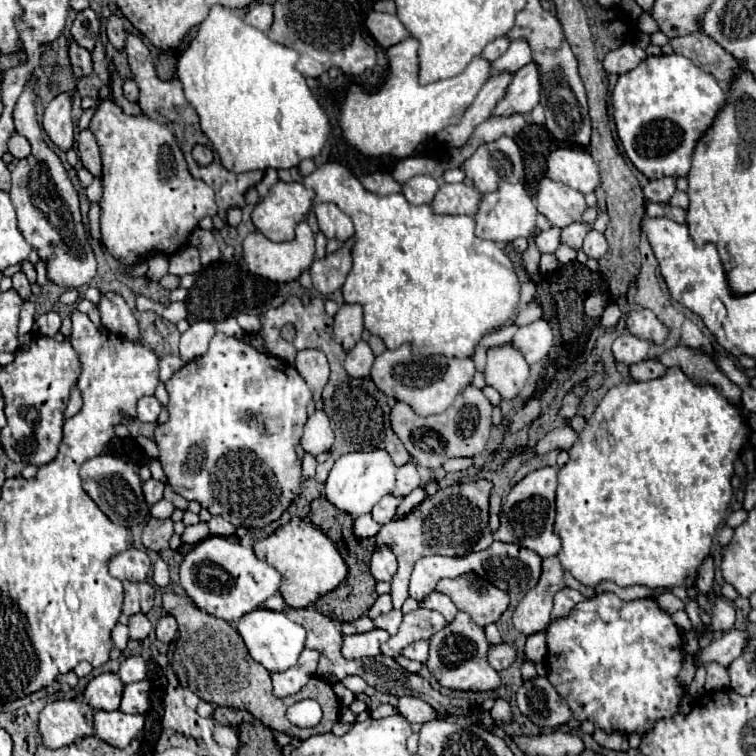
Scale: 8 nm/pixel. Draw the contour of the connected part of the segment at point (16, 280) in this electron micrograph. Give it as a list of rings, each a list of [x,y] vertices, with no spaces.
[[[23,272],[13,274],[13,288],[19,292],[21,298],[29,298],[31,296],[31,288],[29,288],[29,280]]]

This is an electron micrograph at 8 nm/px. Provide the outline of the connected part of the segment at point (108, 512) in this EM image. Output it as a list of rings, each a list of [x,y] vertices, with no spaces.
[[[101,454],[91,460],[87,460],[81,466],[81,480],[83,480],[83,490],[91,496],[91,500],[97,504],[97,508],[113,522],[125,528],[133,526],[143,526],[149,518],[149,506],[145,502],[143,490],[141,490],[141,478],[137,474],[137,468],[121,458]]]

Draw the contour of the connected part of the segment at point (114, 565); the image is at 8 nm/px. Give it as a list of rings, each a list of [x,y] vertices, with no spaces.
[[[133,546],[133,548],[109,558],[107,566],[109,566],[109,574],[119,580],[141,582],[147,578],[149,570],[151,570],[151,560],[143,550]]]

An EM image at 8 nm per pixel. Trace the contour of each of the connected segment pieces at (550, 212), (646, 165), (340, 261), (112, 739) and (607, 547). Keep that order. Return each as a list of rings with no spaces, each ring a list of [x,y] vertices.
[[[541,178],[537,186],[537,210],[553,224],[553,226],[569,226],[581,220],[587,204],[581,192],[555,182],[551,178]]]
[[[677,54],[647,56],[635,70],[619,76],[613,90],[613,116],[625,154],[635,164],[635,168],[641,170],[649,180],[661,176],[687,176],[695,142],[705,132],[705,128],[709,128],[713,116],[721,110],[725,98],[725,92],[717,86],[713,76],[701,72],[691,60]]]
[[[349,238],[337,252],[327,254],[323,260],[317,260],[311,264],[309,274],[313,280],[313,288],[319,294],[329,296],[343,286],[353,266],[353,244],[355,244],[355,238]]]
[[[95,710],[95,736],[117,748],[129,746],[129,742],[137,736],[143,724],[145,724],[143,714],[125,714],[121,710],[113,712]]]
[[[667,368],[667,372],[655,380],[647,382],[621,382],[613,386],[605,398],[599,402],[595,414],[589,418],[587,426],[579,434],[577,442],[569,450],[569,462],[559,470],[559,486],[557,486],[557,518],[555,518],[555,532],[561,536],[563,546],[557,554],[561,566],[569,570],[579,582],[585,586],[597,588],[601,582],[609,580],[617,586],[649,586],[649,588],[693,588],[697,580],[697,570],[703,564],[703,560],[709,556],[711,542],[715,532],[725,520],[725,512],[729,508],[733,488],[731,488],[731,476],[735,472],[735,460],[741,456],[743,448],[749,442],[749,426],[745,416],[741,414],[739,406],[727,402],[721,392],[711,384],[695,384],[681,368]]]

